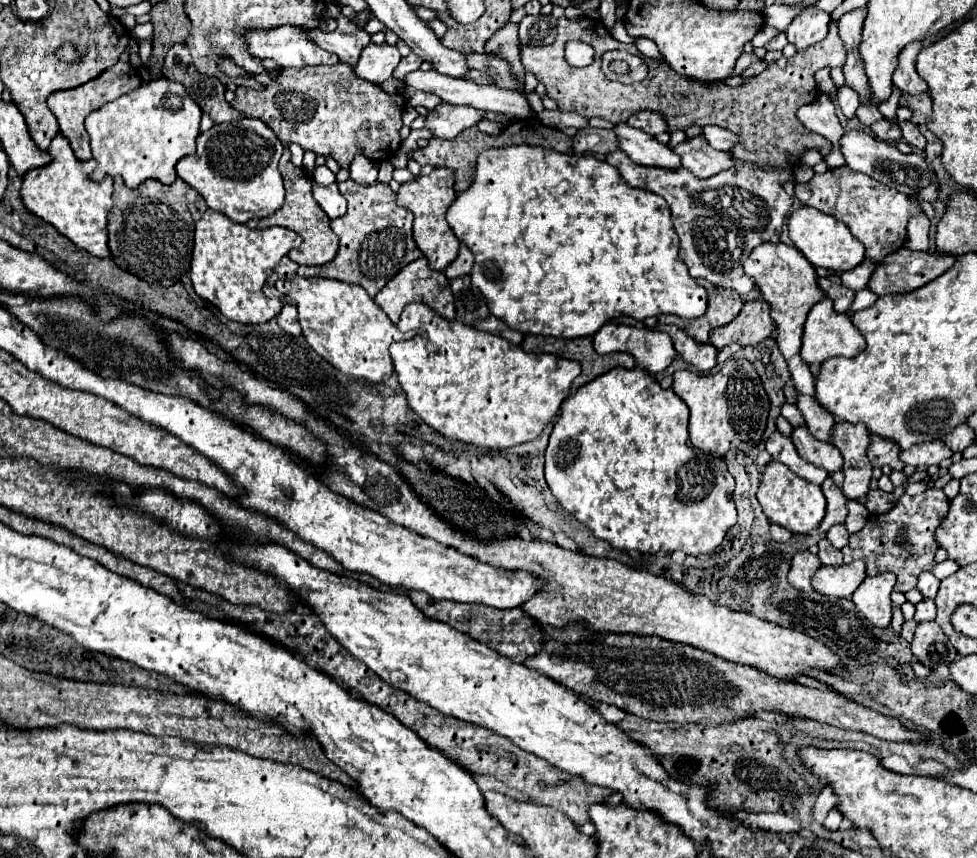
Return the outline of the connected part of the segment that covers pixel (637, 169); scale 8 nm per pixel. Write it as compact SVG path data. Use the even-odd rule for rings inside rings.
M622 150L606 156L606 162L616 166L622 178L642 190L662 196L670 210L674 230L680 236L680 258L692 278L706 278L714 286L732 288L746 294L754 288L752 278L742 270L744 260L762 242L778 242L784 220L792 208L792 196L782 188L792 174L786 170L762 170L752 164L738 162L736 166L700 180L690 170L664 170L654 166L634 164Z

